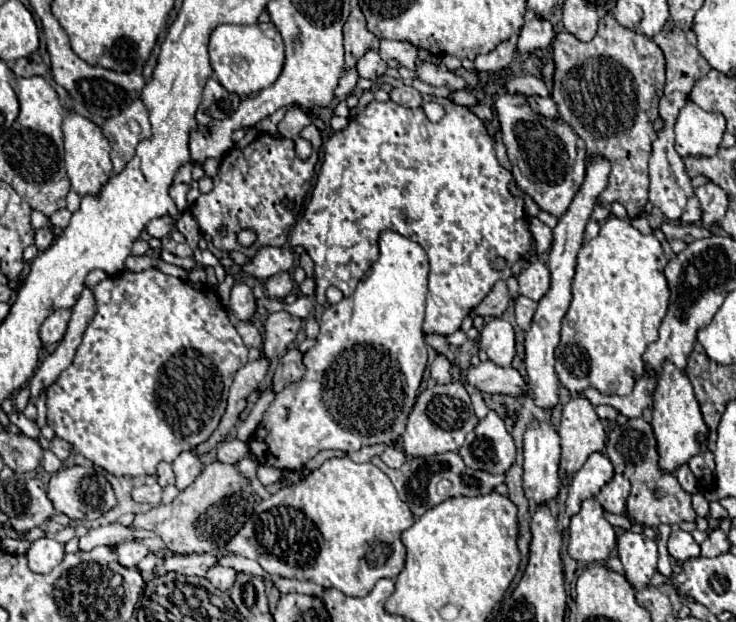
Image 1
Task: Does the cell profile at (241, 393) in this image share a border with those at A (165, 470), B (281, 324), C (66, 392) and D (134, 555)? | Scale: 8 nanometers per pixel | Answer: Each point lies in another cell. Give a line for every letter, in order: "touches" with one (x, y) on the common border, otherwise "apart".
A: apart
B: touches (266, 358)
C: touches (225, 407)
D: apart

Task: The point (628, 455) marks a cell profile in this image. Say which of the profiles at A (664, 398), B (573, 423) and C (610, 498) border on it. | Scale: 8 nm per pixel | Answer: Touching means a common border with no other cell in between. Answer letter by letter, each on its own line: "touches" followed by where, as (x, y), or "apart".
A: touches (657, 452)
B: touches (606, 440)
C: touches (629, 492)

